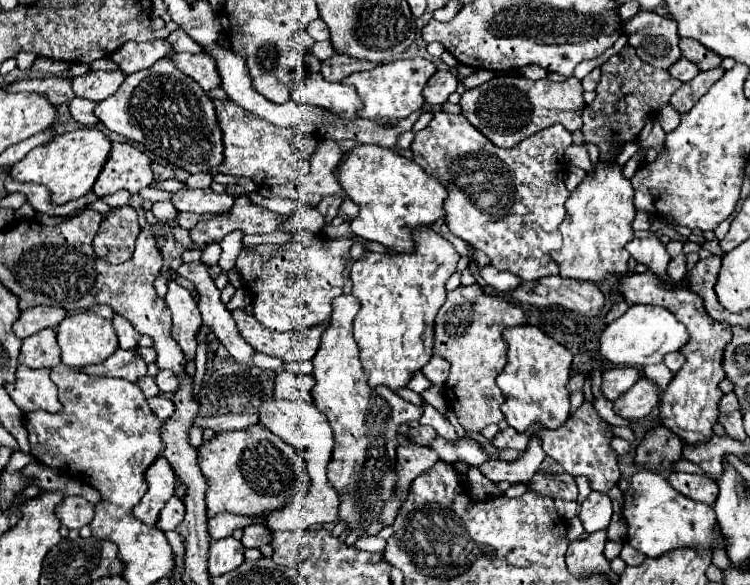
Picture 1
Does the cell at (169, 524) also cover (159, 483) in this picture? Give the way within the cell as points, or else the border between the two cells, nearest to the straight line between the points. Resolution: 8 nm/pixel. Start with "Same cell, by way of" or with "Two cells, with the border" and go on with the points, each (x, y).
Two cells, with the border (156, 526), (158, 516), (159, 513), (162, 511), (162, 508), (167, 504), (167, 501), (169, 501), (171, 497), (175, 496)

